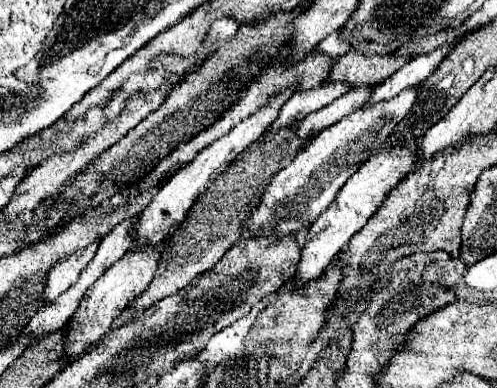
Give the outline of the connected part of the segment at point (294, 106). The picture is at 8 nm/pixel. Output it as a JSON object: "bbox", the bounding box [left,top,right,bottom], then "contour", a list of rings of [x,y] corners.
{"bbox":[268,81,352,131],"contour":[[[334,81],[334,83],[322,83],[314,89],[308,91],[296,91],[288,103],[280,109],[280,115],[276,117],[276,121],[268,127],[268,131],[276,131],[284,125],[292,125],[292,121],[300,121],[304,119],[308,113],[322,109],[324,105],[332,103],[334,99],[342,97],[344,93],[348,93],[352,85],[344,83],[344,81]]]}

